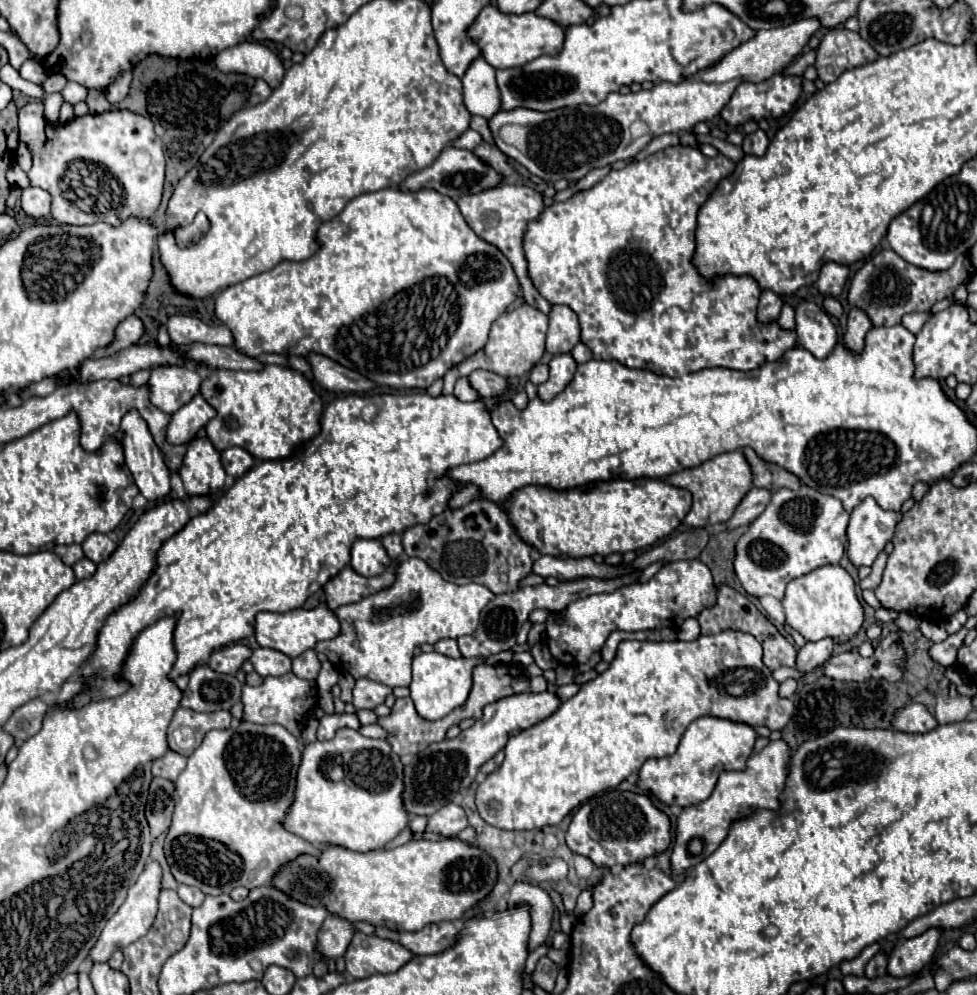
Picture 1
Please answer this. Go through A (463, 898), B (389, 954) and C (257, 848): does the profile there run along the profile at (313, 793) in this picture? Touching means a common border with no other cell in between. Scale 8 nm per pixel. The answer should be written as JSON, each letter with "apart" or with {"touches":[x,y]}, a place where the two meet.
{"A":{"touches":[352,849]},"B":"apart","C":{"touches":[292,803]}}

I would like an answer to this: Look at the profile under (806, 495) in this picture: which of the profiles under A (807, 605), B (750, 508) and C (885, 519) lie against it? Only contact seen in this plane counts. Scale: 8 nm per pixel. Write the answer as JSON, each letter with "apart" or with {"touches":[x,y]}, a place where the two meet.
{"A":{"touches":[804,575]},"B":{"touches":[762,511]},"C":{"touches":[846,533]}}

